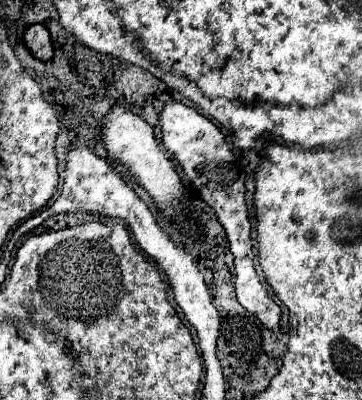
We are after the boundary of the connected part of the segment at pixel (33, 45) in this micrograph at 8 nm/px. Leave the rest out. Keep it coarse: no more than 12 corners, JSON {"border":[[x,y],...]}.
{"border":[[29,25],[25,45],[35,59],[53,57],[51,37],[43,25]]}

